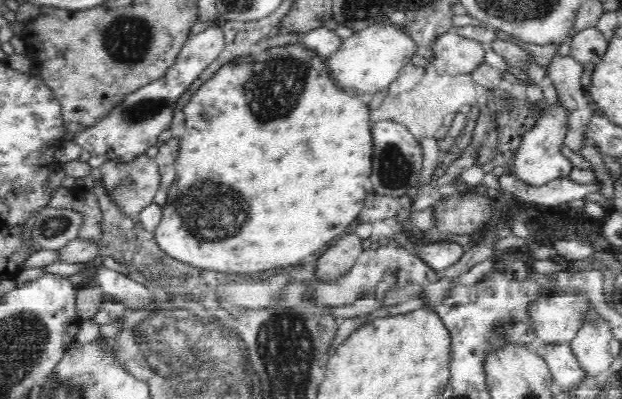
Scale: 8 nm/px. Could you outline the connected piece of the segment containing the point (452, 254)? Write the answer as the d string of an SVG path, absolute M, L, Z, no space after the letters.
M418 240L417 254L423 258L427 265L439 271L459 263L466 252L463 246L450 241L438 241L432 244L421 243Z

